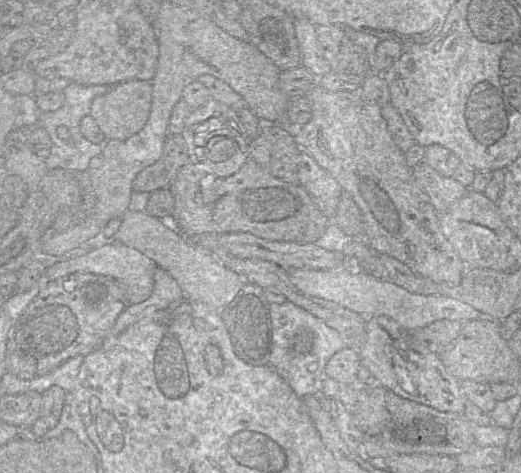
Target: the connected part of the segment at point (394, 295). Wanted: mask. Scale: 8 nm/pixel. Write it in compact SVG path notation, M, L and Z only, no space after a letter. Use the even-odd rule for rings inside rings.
M294 269L289 270L288 274L294 286L307 296L337 303L365 317L387 316L406 331L417 331L437 320L467 321L486 317L471 305L456 298L440 294L413 293L388 279L378 279L348 269Z

